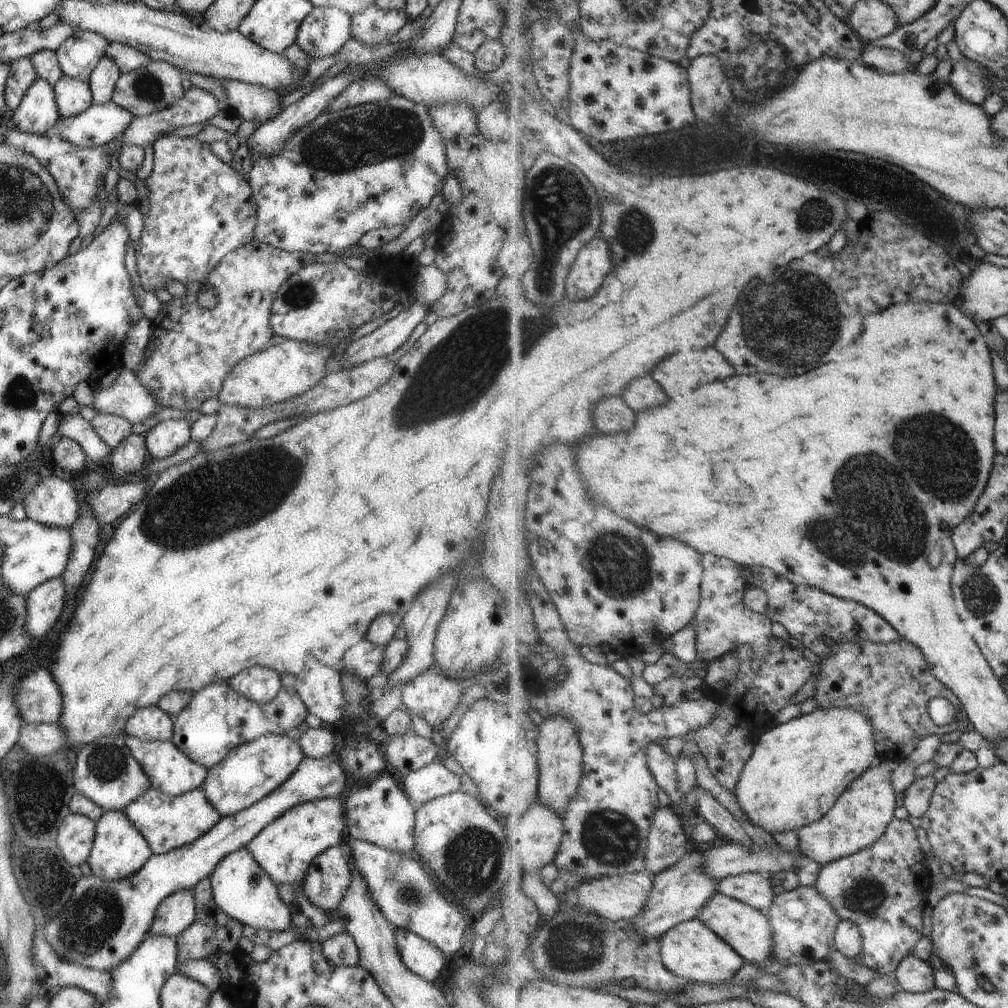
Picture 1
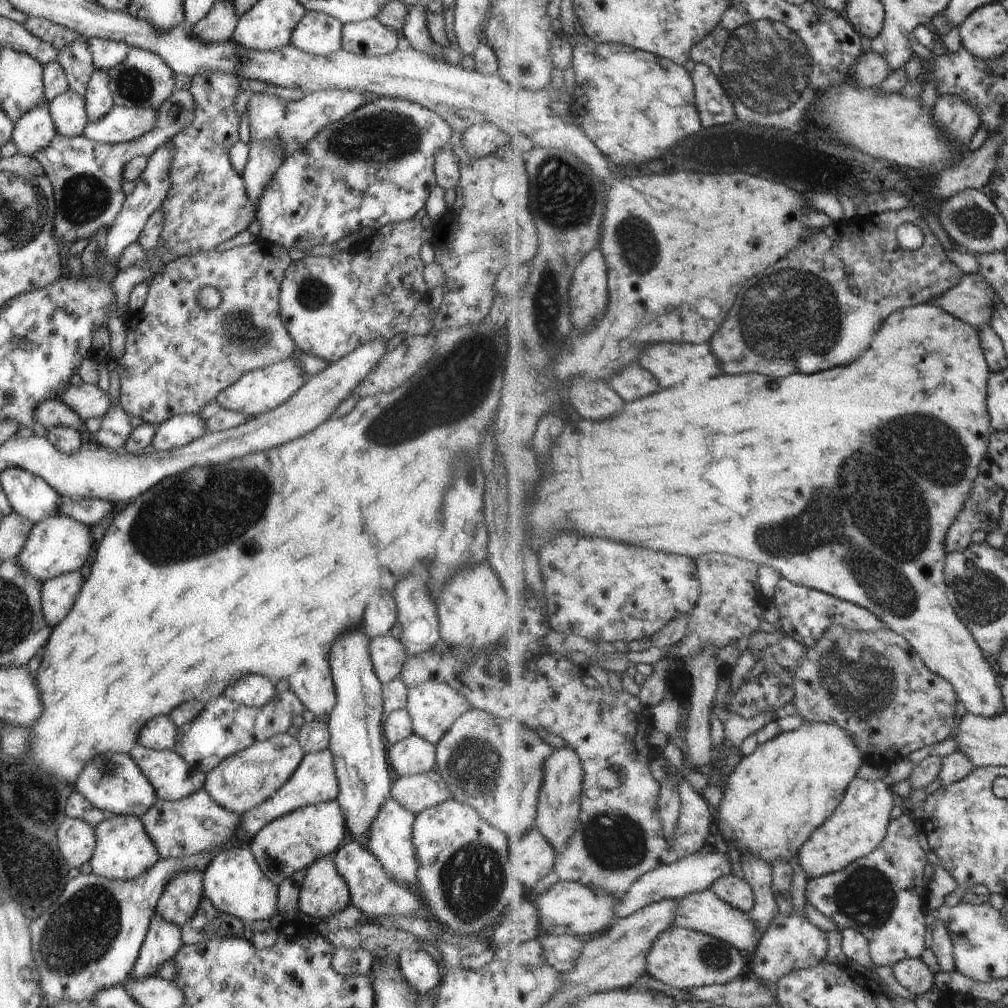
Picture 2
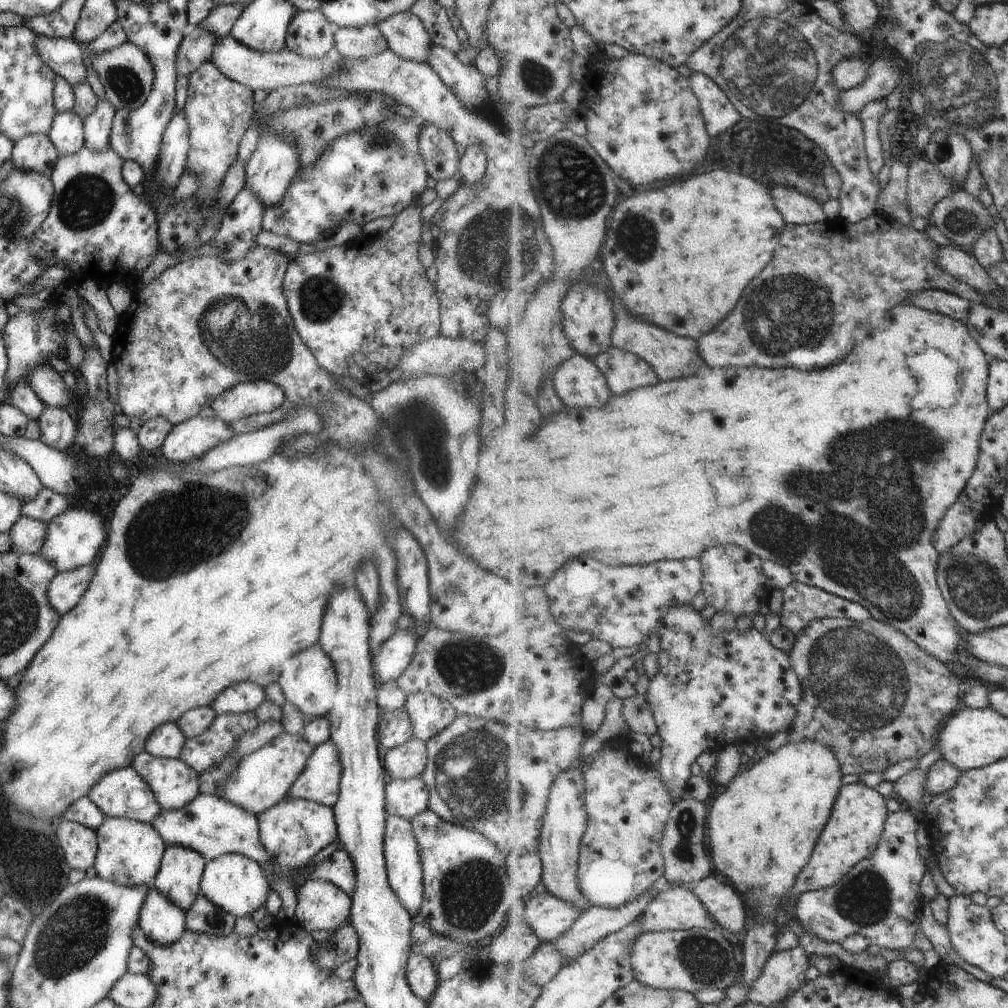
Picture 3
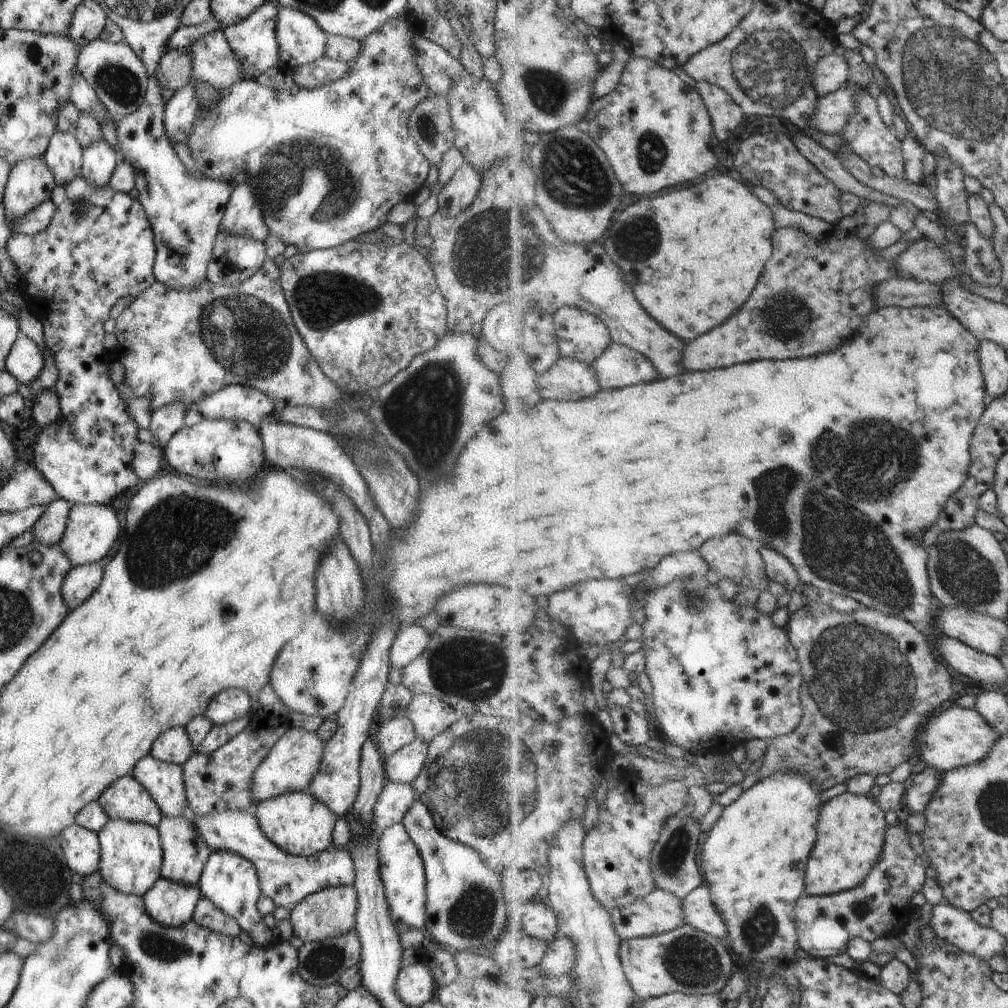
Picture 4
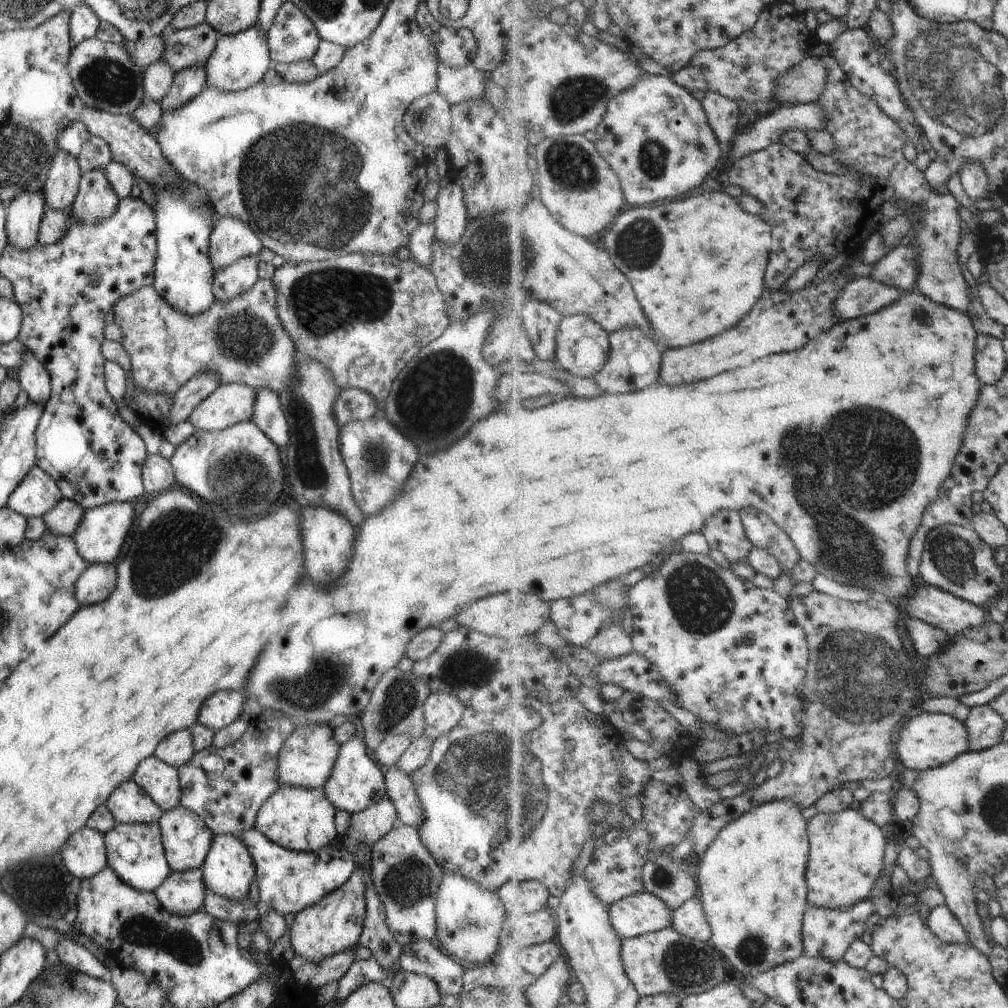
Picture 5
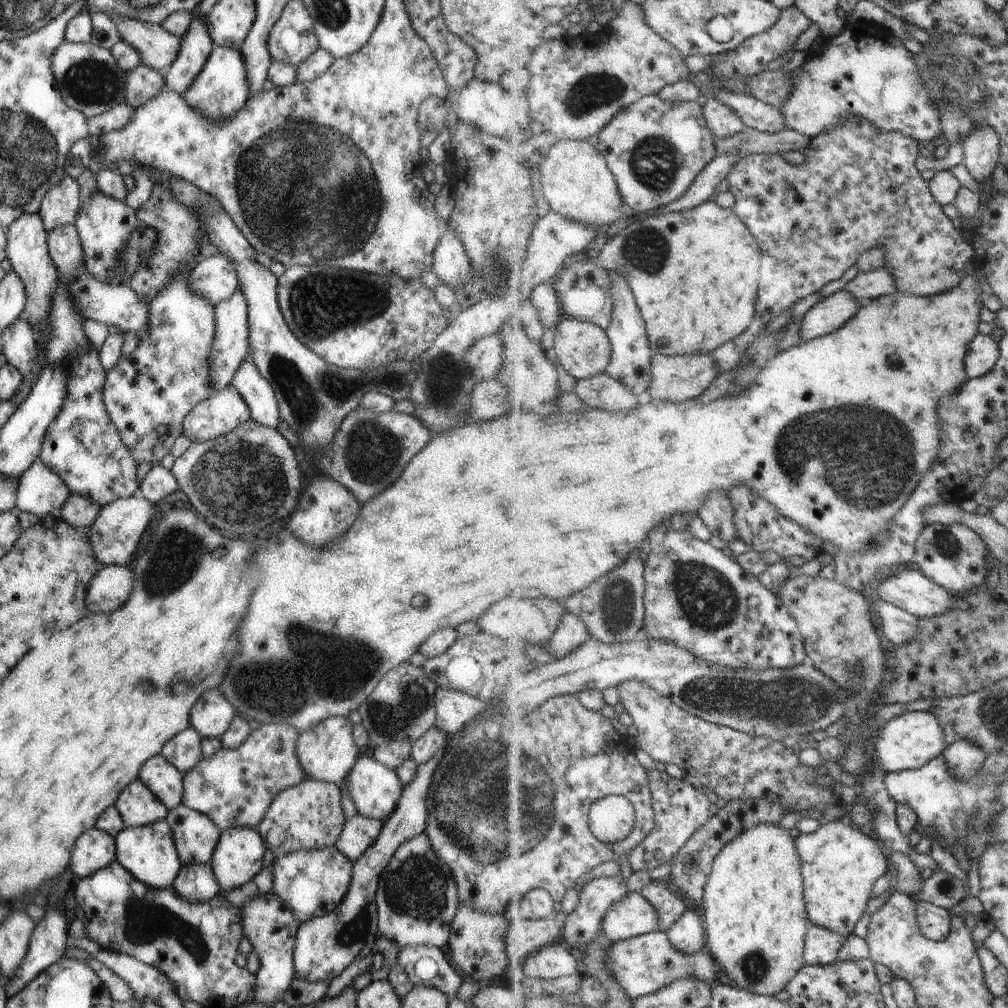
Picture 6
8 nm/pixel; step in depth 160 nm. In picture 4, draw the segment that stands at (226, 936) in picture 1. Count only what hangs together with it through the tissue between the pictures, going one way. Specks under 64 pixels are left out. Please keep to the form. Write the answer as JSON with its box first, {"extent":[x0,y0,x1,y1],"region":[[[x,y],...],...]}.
{"extent":[190,896,241,937],"region":[[[201,896],[194,906],[194,911],[190,919],[197,926],[202,926],[203,928],[218,932],[218,934],[221,933],[230,937],[237,937],[241,931],[240,926],[234,918],[227,916],[210,900]]]}

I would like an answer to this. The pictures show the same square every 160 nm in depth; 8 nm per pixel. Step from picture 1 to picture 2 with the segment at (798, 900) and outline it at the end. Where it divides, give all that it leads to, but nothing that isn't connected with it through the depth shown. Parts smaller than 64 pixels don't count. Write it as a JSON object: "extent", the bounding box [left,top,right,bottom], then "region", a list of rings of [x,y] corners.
{"extent":[749,910,827,984],"region":[[[794,910],[791,914],[778,912],[776,920],[766,930],[755,952],[749,956],[751,972],[761,982],[777,984],[790,972],[821,965],[821,960],[827,956],[827,936],[817,926],[811,924],[804,914]]]}

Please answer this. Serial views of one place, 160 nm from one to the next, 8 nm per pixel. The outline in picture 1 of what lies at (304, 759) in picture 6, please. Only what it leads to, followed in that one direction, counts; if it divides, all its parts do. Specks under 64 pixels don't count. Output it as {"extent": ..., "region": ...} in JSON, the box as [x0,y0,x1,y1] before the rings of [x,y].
{"extent":[200,733,304,817],"region":[[[267,733],[249,742],[236,746],[219,762],[206,769],[200,784],[206,800],[221,817],[239,812],[261,800],[267,793],[285,782],[304,757],[298,741],[286,735]]]}

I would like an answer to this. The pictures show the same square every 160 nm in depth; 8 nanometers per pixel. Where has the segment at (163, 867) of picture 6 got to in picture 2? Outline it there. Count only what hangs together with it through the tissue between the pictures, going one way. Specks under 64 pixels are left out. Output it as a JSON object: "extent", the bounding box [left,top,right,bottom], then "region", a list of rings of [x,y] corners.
{"extent":[88,815,160,881],"region":[[[110,815],[96,827],[95,848],[88,860],[91,873],[106,879],[126,881],[139,876],[160,859],[159,853],[145,832],[141,819],[131,815]]]}

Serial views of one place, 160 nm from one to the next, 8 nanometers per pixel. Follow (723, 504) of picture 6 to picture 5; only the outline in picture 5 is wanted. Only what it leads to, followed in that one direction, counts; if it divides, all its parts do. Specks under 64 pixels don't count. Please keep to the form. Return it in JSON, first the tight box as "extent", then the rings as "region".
{"extent":[701,511,754,563],"region":[[[721,511],[704,524],[701,532],[712,548],[721,551],[730,563],[744,563],[754,547],[737,511]]]}

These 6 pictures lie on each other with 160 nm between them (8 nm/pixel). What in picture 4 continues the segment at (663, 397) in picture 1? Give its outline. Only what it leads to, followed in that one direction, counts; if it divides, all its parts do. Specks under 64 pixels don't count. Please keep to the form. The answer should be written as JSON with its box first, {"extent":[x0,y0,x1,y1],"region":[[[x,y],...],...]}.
{"extent":[592,343,663,390],"region":[[[612,343],[592,365],[597,371],[601,389],[617,390],[663,378],[648,356],[619,343]]]}

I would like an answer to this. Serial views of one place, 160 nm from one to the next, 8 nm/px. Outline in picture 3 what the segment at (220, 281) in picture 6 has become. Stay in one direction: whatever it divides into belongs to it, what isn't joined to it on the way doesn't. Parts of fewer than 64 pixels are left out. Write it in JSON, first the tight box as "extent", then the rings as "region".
{"extent":[245,132,299,209],"region":[[[263,132],[257,138],[255,150],[251,152],[245,165],[245,182],[249,190],[253,190],[253,196],[257,196],[263,204],[263,209],[275,206],[281,196],[285,194],[285,188],[289,188],[293,176],[299,169],[299,152],[293,144],[285,142],[285,138],[279,138],[275,132]]]}

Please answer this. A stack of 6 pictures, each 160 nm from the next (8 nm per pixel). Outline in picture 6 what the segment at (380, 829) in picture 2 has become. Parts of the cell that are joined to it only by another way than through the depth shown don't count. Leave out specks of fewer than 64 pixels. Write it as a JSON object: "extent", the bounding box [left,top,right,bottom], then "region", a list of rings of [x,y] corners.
{"extent":[374,833,458,949],"region":[[[425,833],[400,844],[377,881],[374,894],[377,932],[399,947],[427,945],[445,949],[450,920],[458,906],[452,872],[437,858]]]}

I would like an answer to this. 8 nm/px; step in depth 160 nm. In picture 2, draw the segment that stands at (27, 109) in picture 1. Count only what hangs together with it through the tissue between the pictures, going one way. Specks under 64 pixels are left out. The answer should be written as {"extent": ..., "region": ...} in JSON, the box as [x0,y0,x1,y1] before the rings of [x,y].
{"extent":[10,100,55,157],"region":[[[43,100],[13,123],[10,140],[17,153],[32,157],[34,152],[45,148],[55,135],[48,103]]]}

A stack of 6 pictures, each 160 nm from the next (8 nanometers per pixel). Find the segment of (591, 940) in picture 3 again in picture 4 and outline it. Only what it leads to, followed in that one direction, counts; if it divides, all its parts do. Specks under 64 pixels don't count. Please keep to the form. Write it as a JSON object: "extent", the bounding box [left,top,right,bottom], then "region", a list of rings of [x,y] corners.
{"extent":[541,936,576,976],"region":[[[557,936],[553,941],[548,943],[541,970],[545,976],[573,975],[576,968],[576,946],[570,938]]]}

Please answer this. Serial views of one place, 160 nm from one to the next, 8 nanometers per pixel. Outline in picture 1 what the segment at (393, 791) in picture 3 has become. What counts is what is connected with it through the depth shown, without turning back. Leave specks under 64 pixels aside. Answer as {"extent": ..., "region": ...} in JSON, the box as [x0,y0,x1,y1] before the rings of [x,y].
{"extent":[403,760,461,805],"region":[[[439,760],[430,762],[403,777],[403,790],[414,805],[461,790],[459,771],[449,770]]]}

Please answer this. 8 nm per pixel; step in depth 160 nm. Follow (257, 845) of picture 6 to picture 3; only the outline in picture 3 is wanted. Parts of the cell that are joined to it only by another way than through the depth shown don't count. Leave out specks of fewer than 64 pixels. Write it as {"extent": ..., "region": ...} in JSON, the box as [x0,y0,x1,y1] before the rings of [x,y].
{"extent":[200,853,270,919],"region":[[[233,853],[220,855],[206,862],[200,877],[200,895],[234,919],[251,916],[265,905],[269,891],[270,886],[261,866],[245,856]]]}

